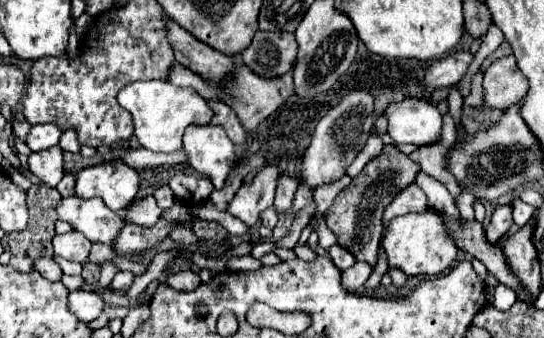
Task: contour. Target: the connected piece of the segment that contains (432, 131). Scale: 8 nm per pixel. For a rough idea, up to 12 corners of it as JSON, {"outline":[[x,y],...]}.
{"outline":[[423,99],[389,103],[395,143],[431,145],[439,109]]}

